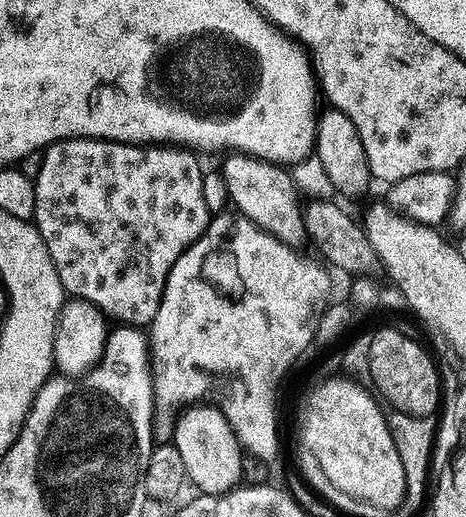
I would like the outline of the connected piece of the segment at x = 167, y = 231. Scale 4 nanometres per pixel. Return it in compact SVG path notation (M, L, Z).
M73 139L63 140L62 143L56 143L50 145L41 153L40 159L42 159L42 165L38 168L38 176L33 177L33 184L35 190L35 200L38 204L54 204L52 210L54 212L54 218L52 224L42 225L46 218L41 212L35 213L33 216L33 223L41 226L40 231L42 233L42 240L46 243L46 248L50 251L50 257L54 259L54 265L56 267L61 266L62 271L60 276L65 276L66 284L74 285L77 289L77 293L83 297L89 303L94 304L99 310L107 317L112 318L115 316L116 321L121 322L123 325L133 326L146 326L149 325L156 318L156 310L160 306L160 290L164 283L164 268L163 266L169 266L175 260L180 258L180 254L184 254L184 250L195 247L199 243L198 239L207 235L208 229L206 227L210 224L210 218L212 218L212 211L205 204L204 200L204 184L202 177L204 175L204 168L201 163L196 165L196 172L192 170L180 170L180 172L174 172L178 174L178 178L174 180L176 182L176 192L172 192L172 180L166 182L166 192L160 192L164 194L166 198L158 198L154 204L148 202L148 206L142 206L142 192L140 190L140 210L132 210L130 200L132 199L132 186L134 185L134 176L138 172L138 151L142 149L143 145L138 143L123 142L121 140L88 140L88 139Z

